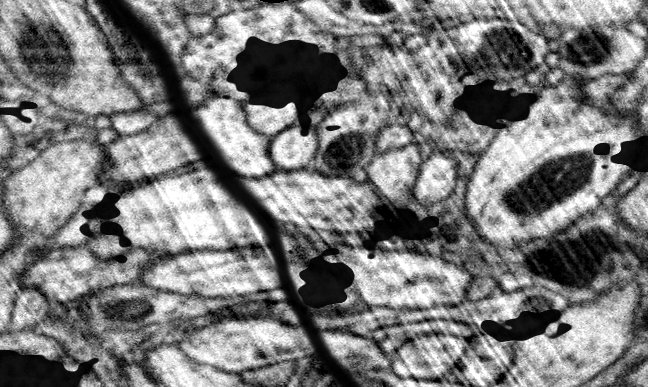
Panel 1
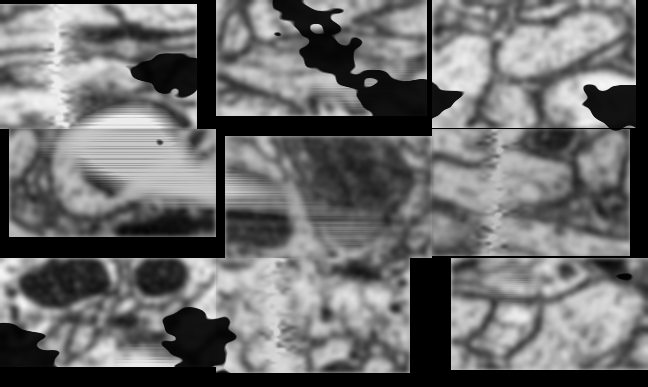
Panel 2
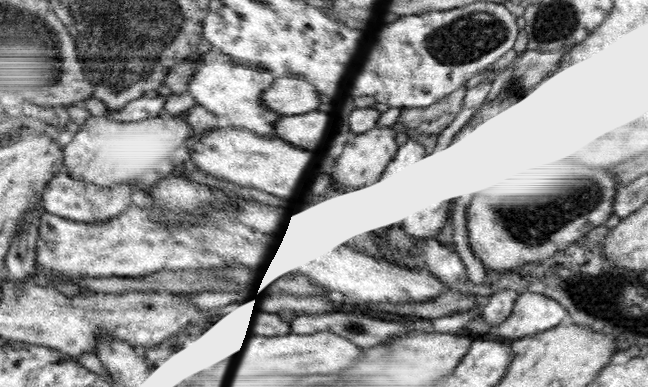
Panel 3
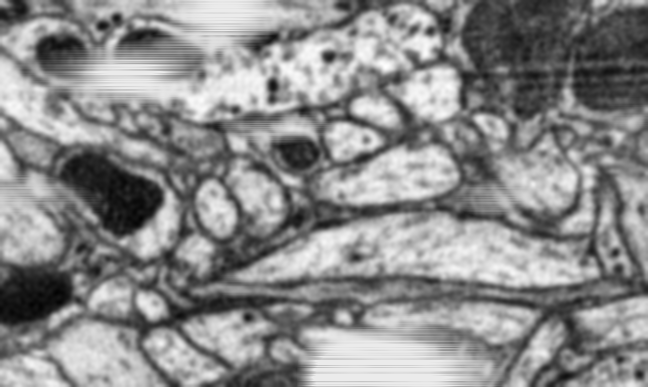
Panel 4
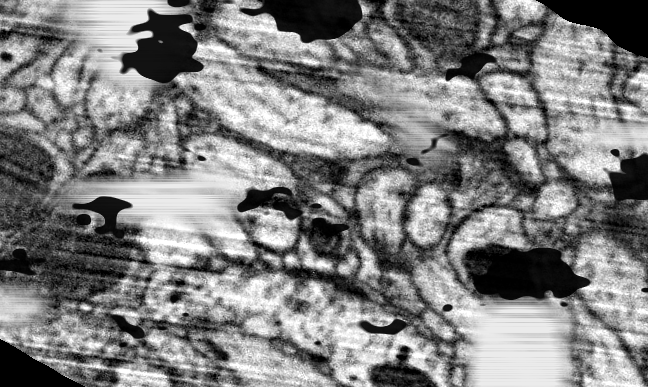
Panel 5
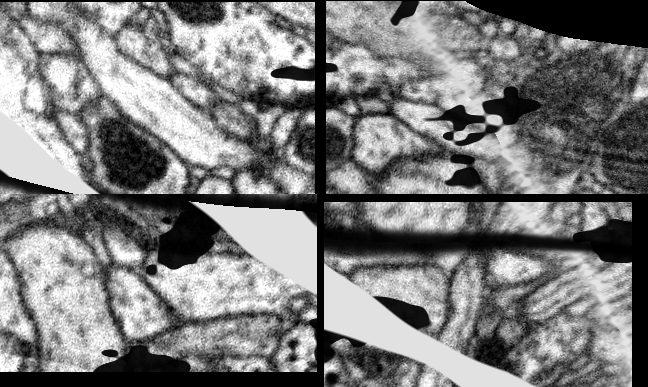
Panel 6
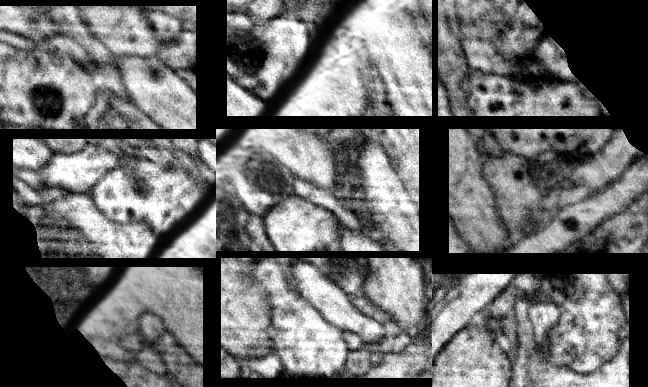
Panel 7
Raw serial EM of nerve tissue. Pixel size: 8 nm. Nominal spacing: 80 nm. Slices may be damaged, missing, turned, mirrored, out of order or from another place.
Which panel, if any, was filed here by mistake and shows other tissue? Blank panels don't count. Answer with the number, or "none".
none

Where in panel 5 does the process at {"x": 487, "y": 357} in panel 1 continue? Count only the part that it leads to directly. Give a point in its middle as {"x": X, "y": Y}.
{"x": 515, "y": 97}

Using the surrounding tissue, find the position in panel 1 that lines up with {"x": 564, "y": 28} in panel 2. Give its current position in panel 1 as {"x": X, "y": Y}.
{"x": 167, "y": 136}

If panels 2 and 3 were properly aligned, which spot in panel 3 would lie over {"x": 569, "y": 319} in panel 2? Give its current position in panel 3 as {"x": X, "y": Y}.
{"x": 548, "y": 357}

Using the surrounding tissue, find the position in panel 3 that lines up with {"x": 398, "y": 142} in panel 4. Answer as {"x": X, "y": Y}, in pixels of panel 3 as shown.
{"x": 248, "y": 126}

